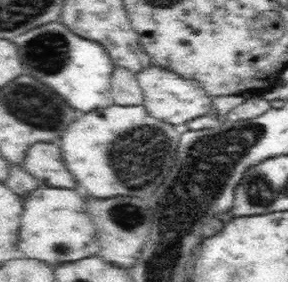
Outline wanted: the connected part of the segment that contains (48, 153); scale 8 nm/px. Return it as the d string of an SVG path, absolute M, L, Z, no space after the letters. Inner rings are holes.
M54 143L32 144L24 159L24 169L48 187L74 189L74 177L64 167L60 149Z

